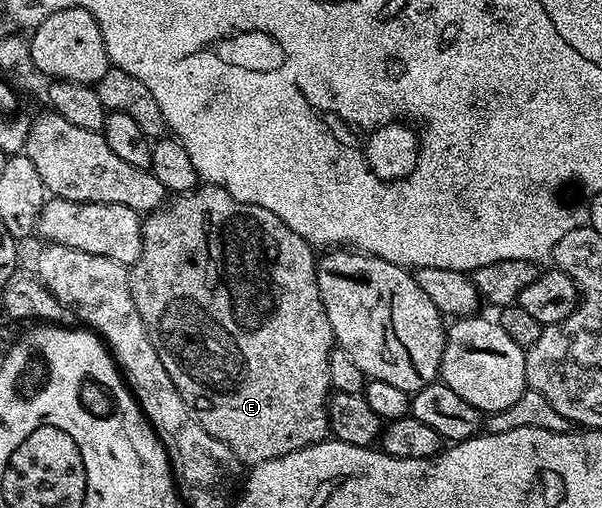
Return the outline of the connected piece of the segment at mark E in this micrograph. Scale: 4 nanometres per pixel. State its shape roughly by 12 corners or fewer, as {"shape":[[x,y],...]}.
{"shape":[[205,183],[144,216],[139,317],[256,465],[330,438],[313,244]]}

